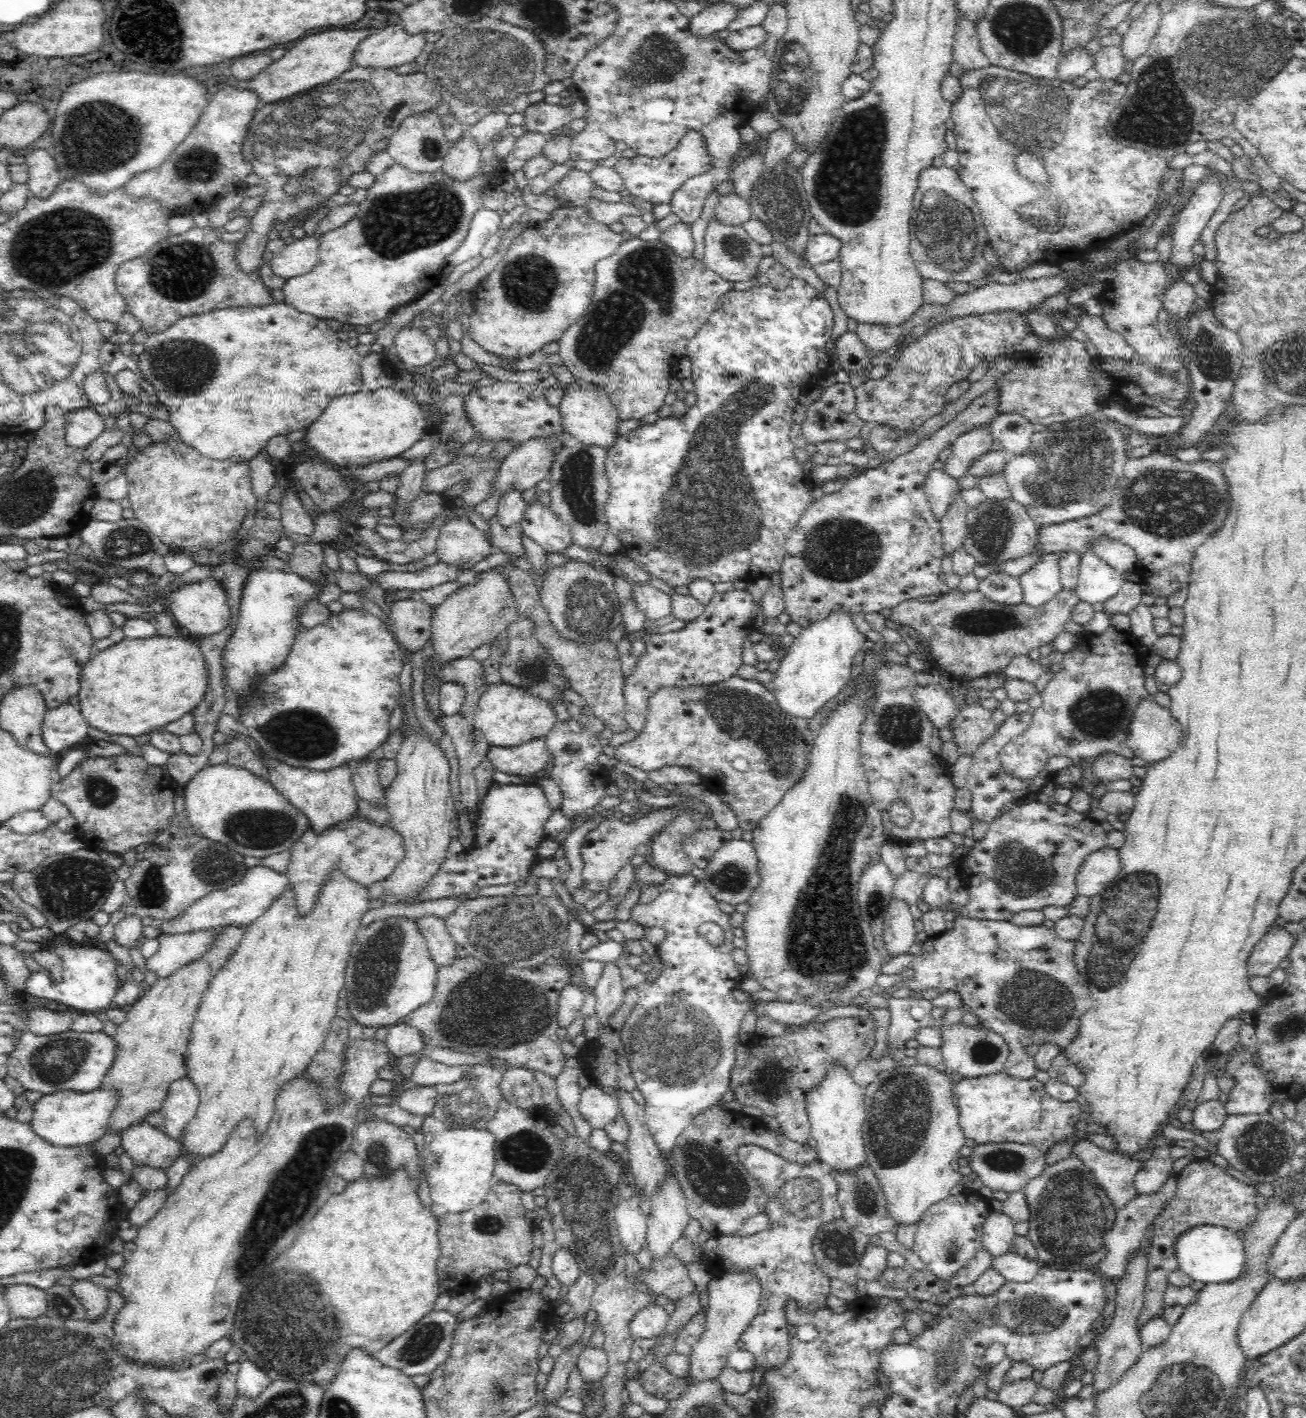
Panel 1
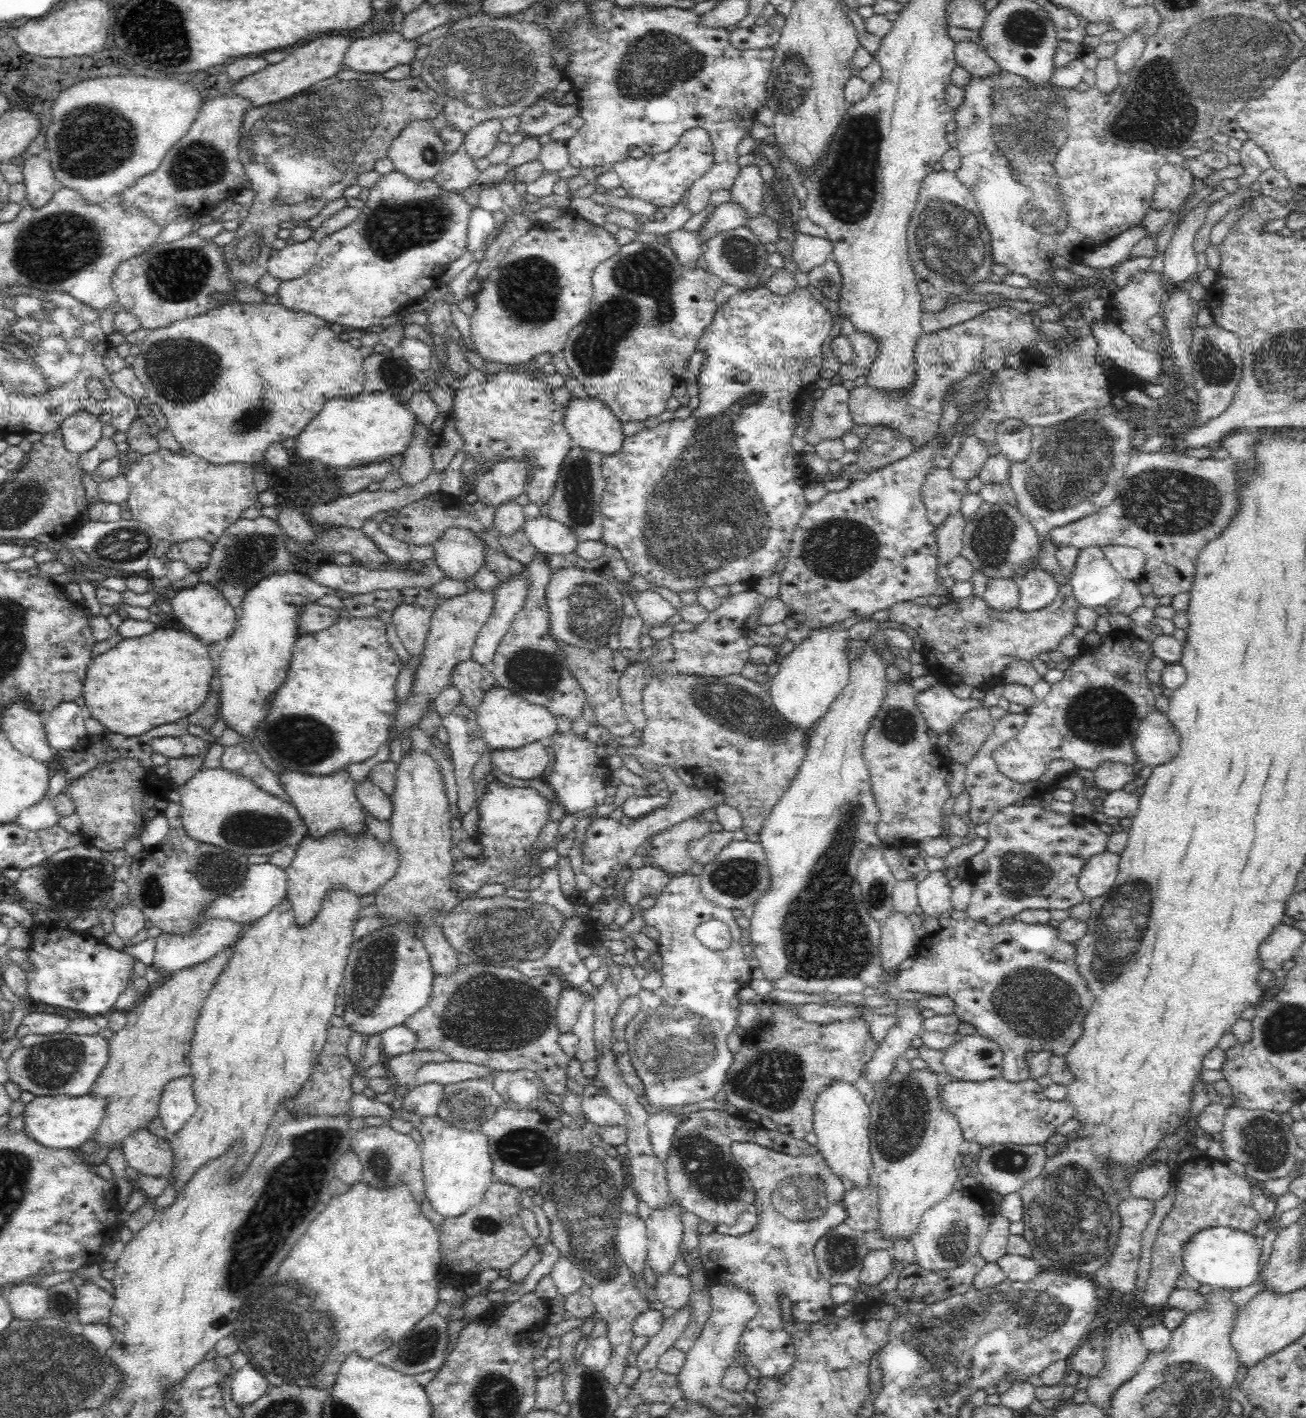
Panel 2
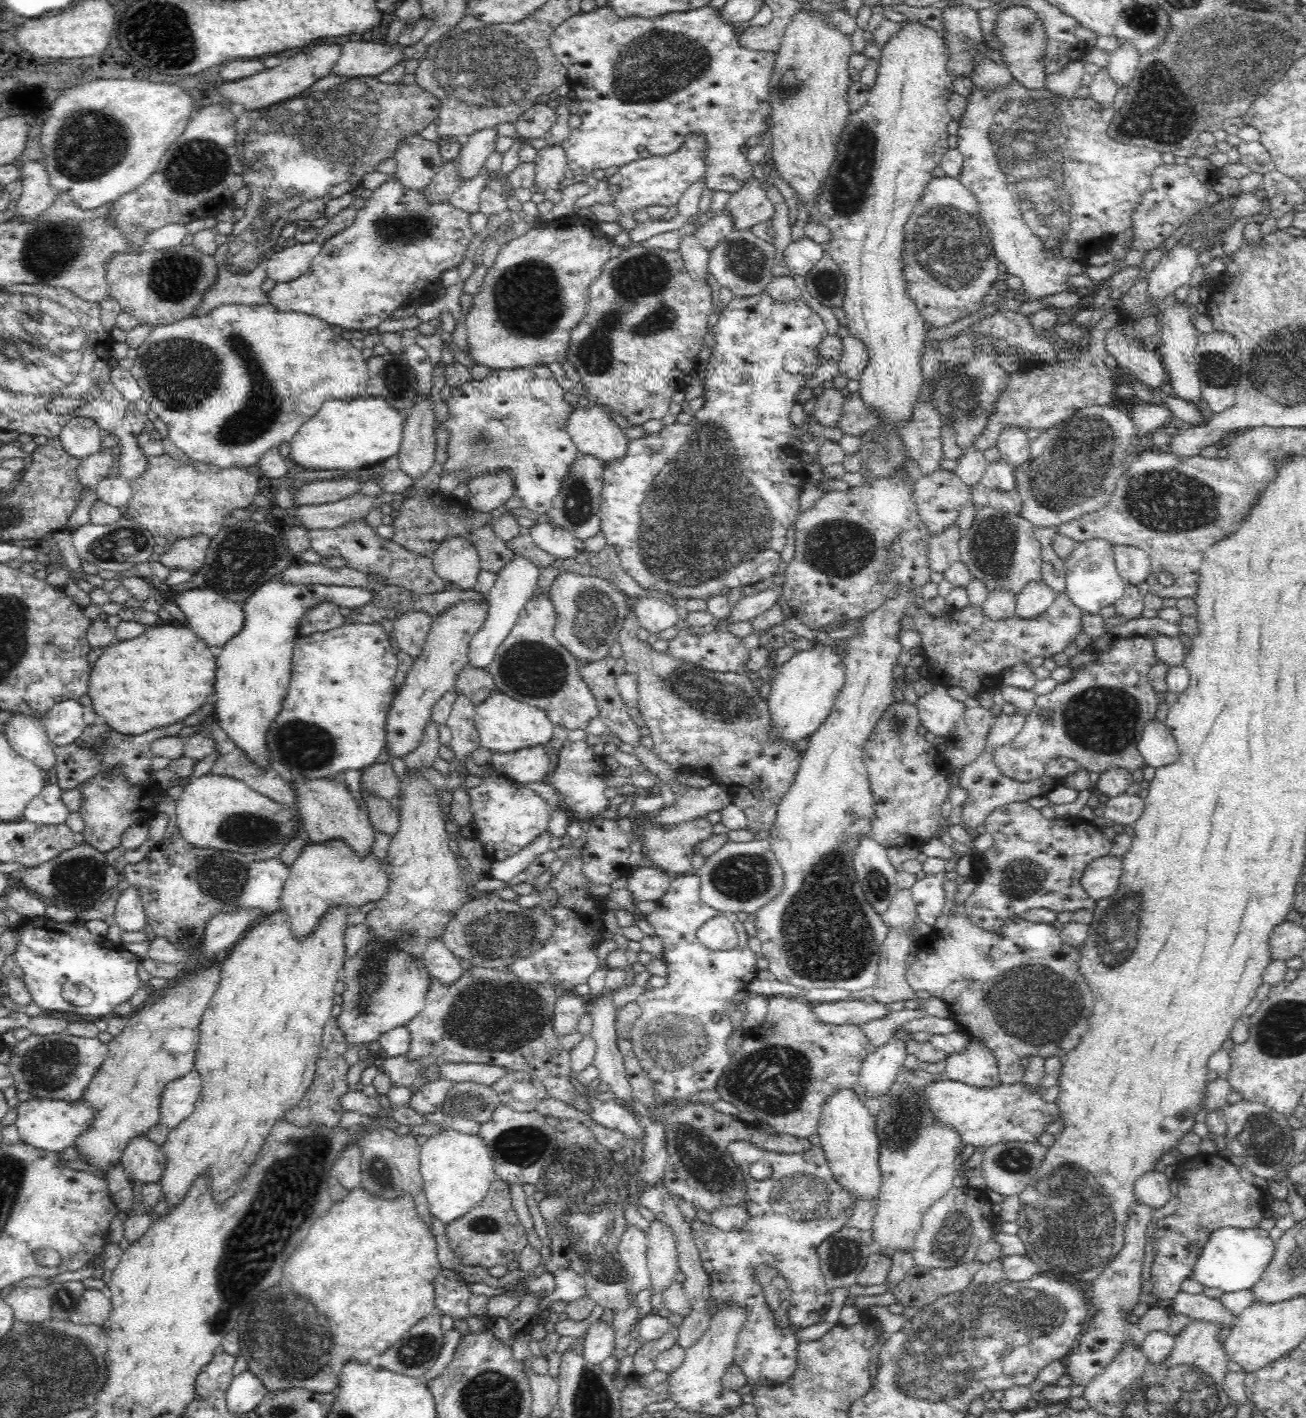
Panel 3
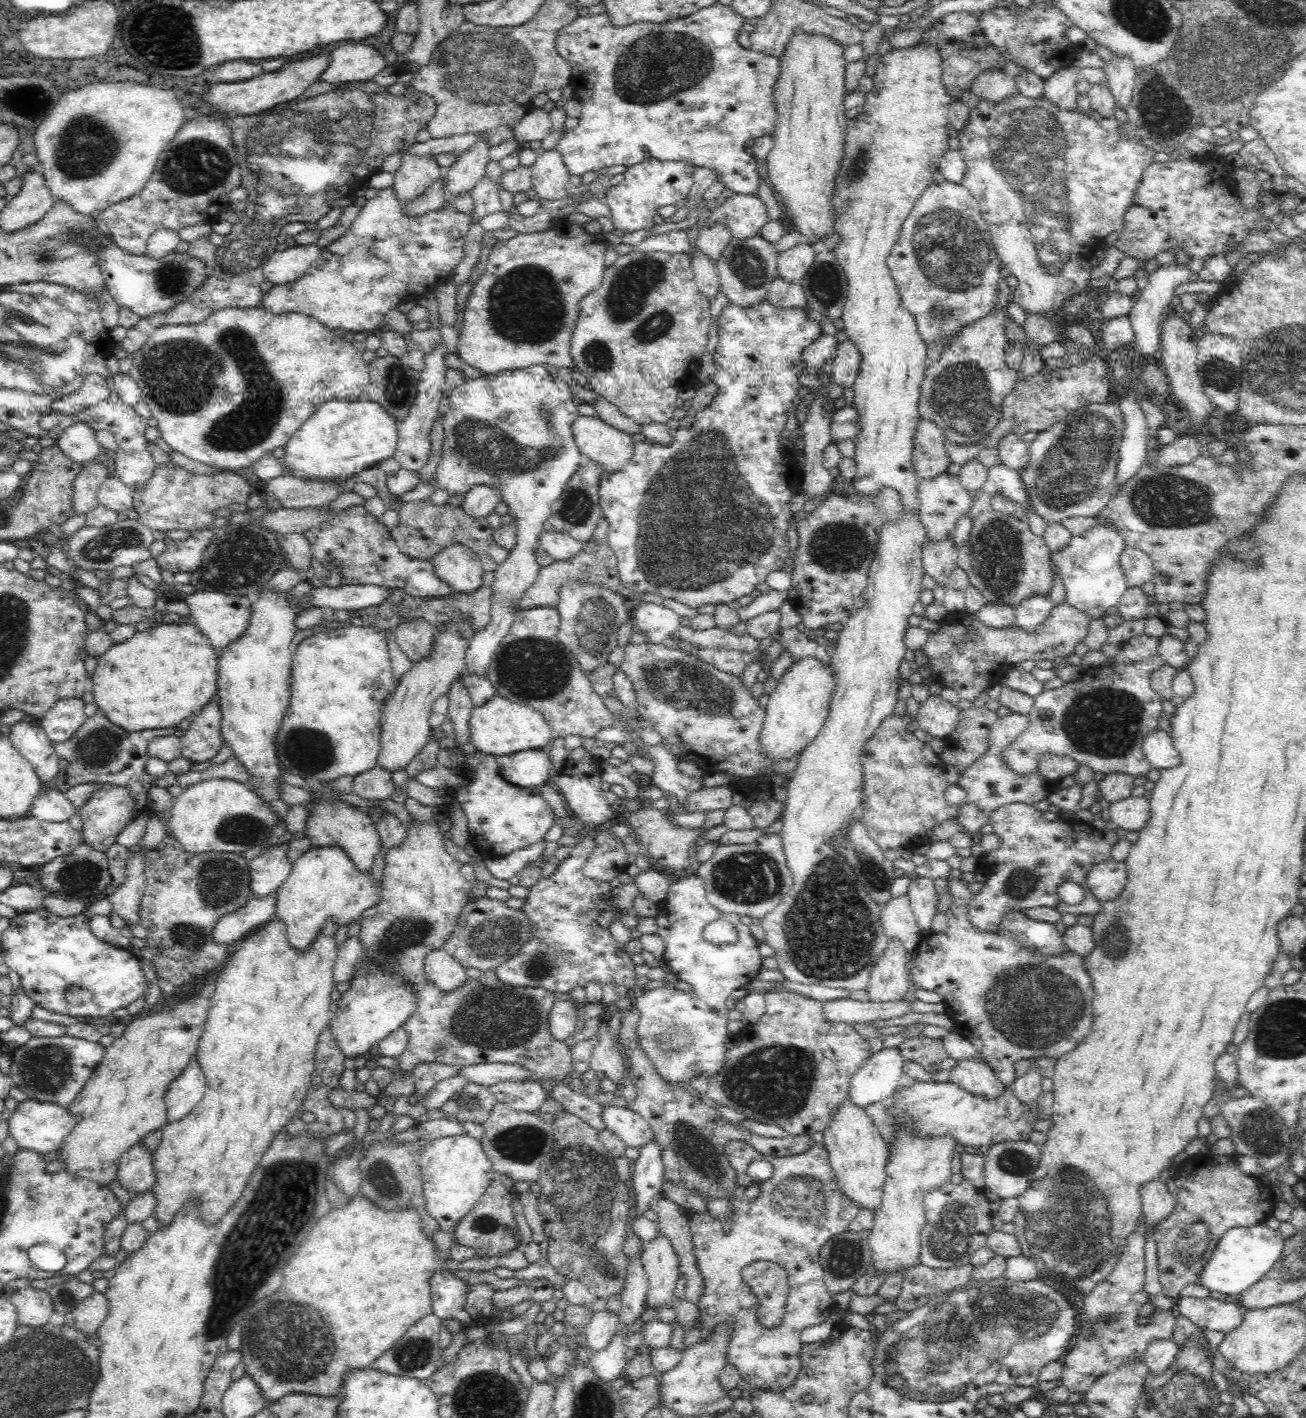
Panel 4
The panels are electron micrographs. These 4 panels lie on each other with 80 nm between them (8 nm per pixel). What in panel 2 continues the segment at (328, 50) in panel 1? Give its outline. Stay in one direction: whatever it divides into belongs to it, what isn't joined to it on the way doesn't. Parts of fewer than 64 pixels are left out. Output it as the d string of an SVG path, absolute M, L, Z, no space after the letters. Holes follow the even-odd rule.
M331 33L330 36L318 36L300 44L294 50L287 50L282 61L270 64L256 74L244 77L234 83L233 94L252 102L255 107L261 107L270 102L278 102L290 96L297 95L309 86L324 79L332 78L343 70L343 58L347 48L356 40L356 36L345 36Z

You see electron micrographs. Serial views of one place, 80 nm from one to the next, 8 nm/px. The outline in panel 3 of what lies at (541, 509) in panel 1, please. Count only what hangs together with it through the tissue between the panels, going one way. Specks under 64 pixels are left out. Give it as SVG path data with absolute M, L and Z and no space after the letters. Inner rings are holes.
M550 522L538 523L525 530L534 544L558 559L573 557L583 550L583 543L569 530L554 526Z

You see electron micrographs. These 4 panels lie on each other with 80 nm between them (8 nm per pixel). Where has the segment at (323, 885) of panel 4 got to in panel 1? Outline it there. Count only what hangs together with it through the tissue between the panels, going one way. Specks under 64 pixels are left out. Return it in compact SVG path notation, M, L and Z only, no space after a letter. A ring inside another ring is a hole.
M360 811L354 812L349 820L342 820L342 823L334 824L320 834L315 834L308 823L302 836L290 848L286 874L295 892L299 914L304 916L314 908L322 884L329 879L334 868L343 872L354 883L370 886L378 880L388 878L404 856L405 847L399 832L390 824L380 828L368 817L361 816Z

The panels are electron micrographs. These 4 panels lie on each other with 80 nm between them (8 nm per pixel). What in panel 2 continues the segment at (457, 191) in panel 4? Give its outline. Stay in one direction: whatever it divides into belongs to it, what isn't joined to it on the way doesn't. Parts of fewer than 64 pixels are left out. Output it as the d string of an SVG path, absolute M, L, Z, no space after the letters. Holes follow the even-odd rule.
M502 119L485 120L470 132L465 134L463 143L466 152L473 160L478 160L487 154L498 143L498 134L502 132Z

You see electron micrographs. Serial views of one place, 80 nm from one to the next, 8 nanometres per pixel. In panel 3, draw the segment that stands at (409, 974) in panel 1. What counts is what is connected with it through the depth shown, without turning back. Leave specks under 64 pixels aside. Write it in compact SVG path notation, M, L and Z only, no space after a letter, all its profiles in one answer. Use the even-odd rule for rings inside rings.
M374 937L368 938L354 956L345 960L342 981L345 991L341 994L343 1003L337 1026L348 1044L361 1047L366 1042L375 1045L382 1034L405 1026L423 1009L431 976L423 957L413 958L404 948Z

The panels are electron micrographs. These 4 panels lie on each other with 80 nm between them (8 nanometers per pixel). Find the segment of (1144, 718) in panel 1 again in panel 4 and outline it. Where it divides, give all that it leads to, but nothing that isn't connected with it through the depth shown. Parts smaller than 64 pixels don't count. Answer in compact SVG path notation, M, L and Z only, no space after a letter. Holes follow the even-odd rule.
M1160 727L1145 737L1142 742L1142 753L1146 757L1150 768L1172 769L1178 766L1181 758L1170 734Z

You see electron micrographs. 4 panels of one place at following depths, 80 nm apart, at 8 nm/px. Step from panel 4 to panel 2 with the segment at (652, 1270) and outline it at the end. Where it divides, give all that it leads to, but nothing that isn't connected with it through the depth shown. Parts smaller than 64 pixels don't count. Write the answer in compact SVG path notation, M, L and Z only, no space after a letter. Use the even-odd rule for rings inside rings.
M670 1196L671 1204L654 1209L646 1220L647 1259L652 1270L661 1278L672 1269L682 1242L682 1204Z

